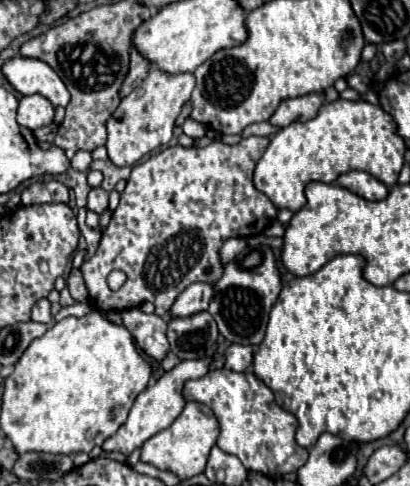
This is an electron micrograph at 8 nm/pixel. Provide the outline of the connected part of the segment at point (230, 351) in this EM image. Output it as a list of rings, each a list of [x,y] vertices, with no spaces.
[[[229,345],[225,351],[225,367],[233,371],[247,371],[253,363],[253,347],[249,345]]]

